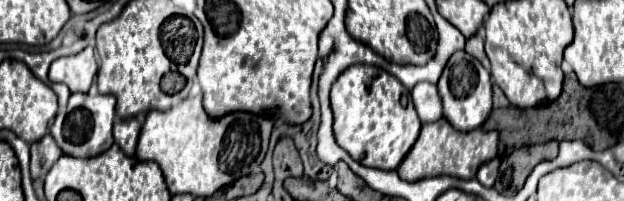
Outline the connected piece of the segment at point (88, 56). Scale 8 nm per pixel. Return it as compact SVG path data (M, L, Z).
M86 47L84 51L76 53L76 55L56 59L50 65L50 81L66 83L72 93L76 93L76 91L86 93L92 85L96 69L98 69L98 65L94 59L94 49Z

